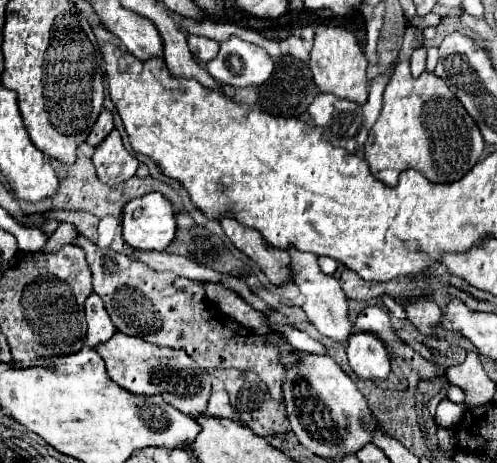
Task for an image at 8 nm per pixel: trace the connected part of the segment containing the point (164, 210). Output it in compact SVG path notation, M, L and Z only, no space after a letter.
M147 193L139 199L133 199L123 209L123 239L127 245L139 251L167 251L177 233L175 209L167 197L161 193Z

